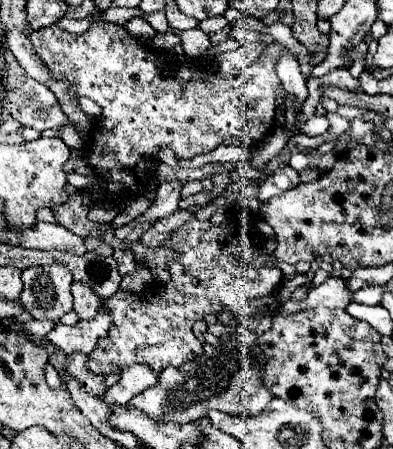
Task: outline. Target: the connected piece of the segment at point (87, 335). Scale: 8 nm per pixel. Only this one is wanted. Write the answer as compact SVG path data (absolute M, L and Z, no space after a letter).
M98 310L98 316L94 320L78 322L74 326L64 326L58 322L50 330L50 334L46 334L46 340L50 340L66 354L74 354L74 352L90 354L96 348L98 338L102 338L108 332L108 328L110 328L110 316Z

